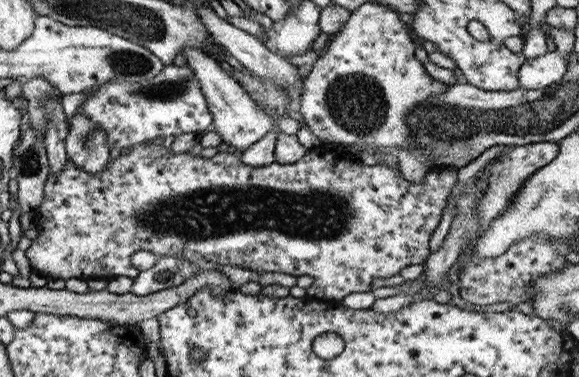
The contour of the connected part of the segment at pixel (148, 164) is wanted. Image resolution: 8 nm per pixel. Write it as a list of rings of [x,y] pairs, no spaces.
[[[150,143],[146,146],[137,146],[127,151],[122,151],[113,159],[108,159],[105,167],[96,174],[88,174],[73,164],[70,159],[66,159],[64,166],[59,171],[49,173],[43,187],[43,197],[40,204],[33,212],[35,228],[38,236],[31,240],[30,246],[25,250],[29,266],[35,274],[42,274],[48,279],[66,280],[67,278],[83,278],[85,276],[95,276],[100,278],[112,278],[116,276],[126,276],[134,278],[139,271],[134,269],[130,263],[130,256],[138,250],[152,252],[157,259],[164,256],[183,258],[183,250],[187,248],[192,252],[197,252],[204,260],[215,264],[227,264],[236,268],[245,268],[252,272],[280,272],[290,276],[310,276],[312,284],[305,288],[309,298],[324,301],[340,301],[351,292],[368,292],[370,282],[376,278],[390,278],[398,274],[405,266],[410,264],[421,264],[430,254],[428,250],[428,239],[432,231],[440,220],[442,210],[446,206],[446,197],[450,194],[450,189],[456,182],[457,168],[453,167],[433,167],[428,169],[423,177],[422,183],[410,183],[403,179],[400,173],[386,165],[359,165],[353,156],[334,158],[319,150],[308,150],[306,154],[292,164],[280,164],[272,161],[266,166],[248,167],[241,163],[237,153],[231,150],[217,152],[210,158],[203,159],[199,155],[192,156],[188,151],[182,153],[171,153],[170,149],[162,147],[160,144]]]

